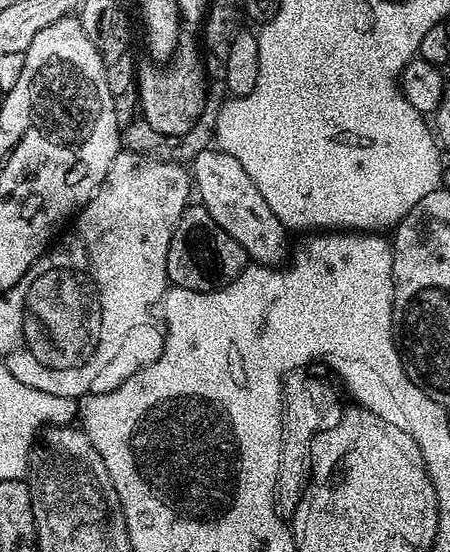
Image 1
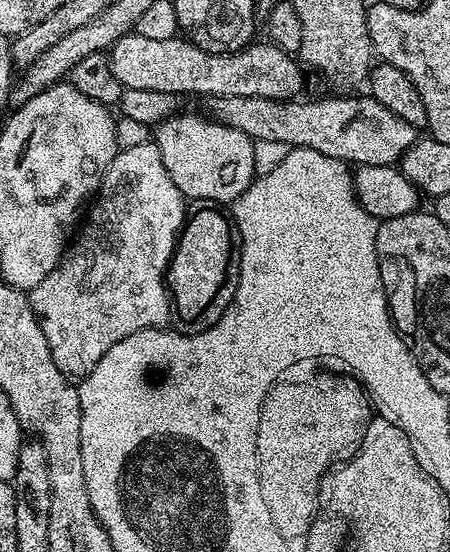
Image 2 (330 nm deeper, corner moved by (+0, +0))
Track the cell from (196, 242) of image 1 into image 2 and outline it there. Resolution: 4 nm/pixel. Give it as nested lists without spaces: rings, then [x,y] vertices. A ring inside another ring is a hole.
[[[196,206],[180,229],[180,239],[168,263],[166,287],[170,297],[170,324],[175,331],[204,332],[222,318],[236,293],[240,277],[240,238],[227,211]]]

